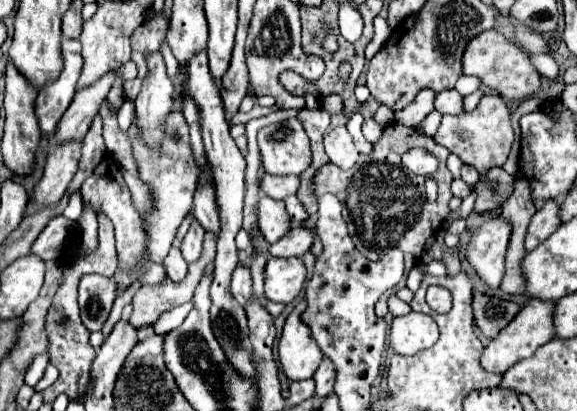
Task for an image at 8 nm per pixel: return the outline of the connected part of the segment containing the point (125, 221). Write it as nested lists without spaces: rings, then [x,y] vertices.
[[[92,171],[92,175],[82,183],[80,193],[82,193],[84,203],[90,203],[96,213],[104,211],[110,217],[110,221],[114,223],[114,229],[116,229],[116,249],[118,249],[118,269],[114,273],[114,279],[118,283],[130,285],[133,281],[140,280],[142,283],[155,285],[168,277],[163,265],[152,263],[145,258],[146,233],[142,229],[142,219],[140,219],[138,211],[132,205],[130,189],[126,187],[122,177],[116,179],[112,175],[98,175],[96,171]]]

